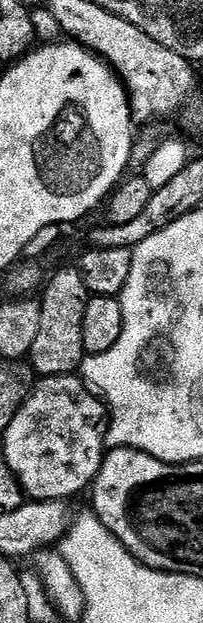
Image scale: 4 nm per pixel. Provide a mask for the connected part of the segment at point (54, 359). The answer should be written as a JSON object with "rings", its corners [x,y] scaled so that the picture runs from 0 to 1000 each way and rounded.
{"rings":[[[389,429],[296,430],[261,443],[251,438],[232,445],[187,475],[207,512],[148,567],[158,591],[182,597],[182,605],[350,604],[389,592],[424,570],[404,555],[404,509],[424,506],[438,474]]]}

